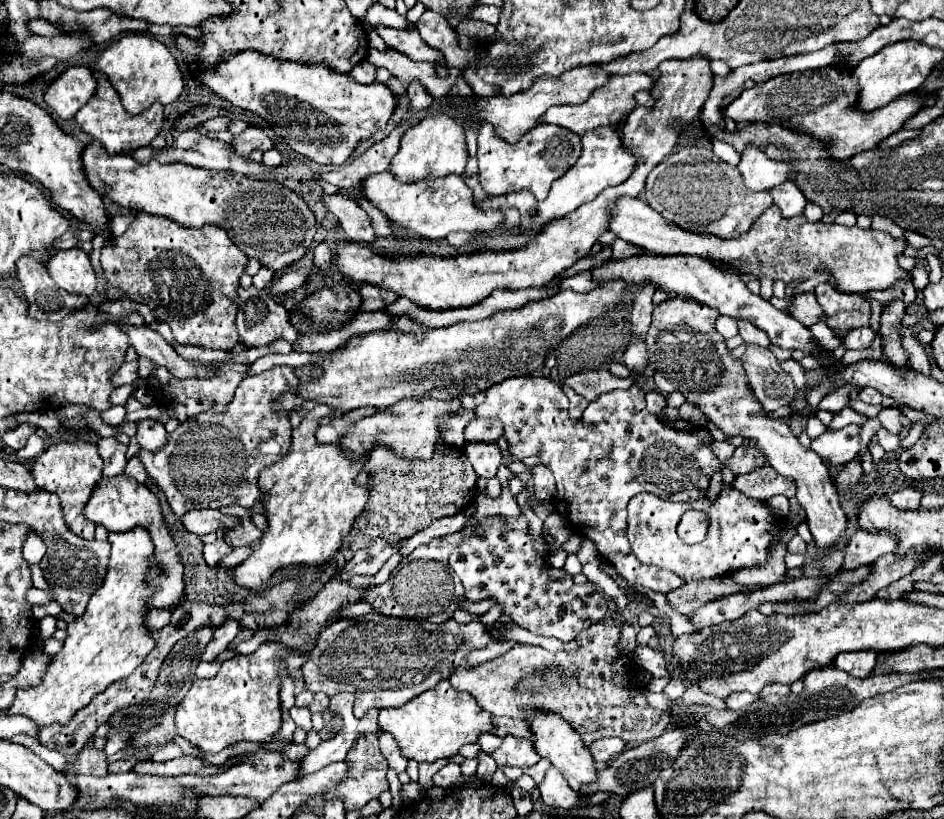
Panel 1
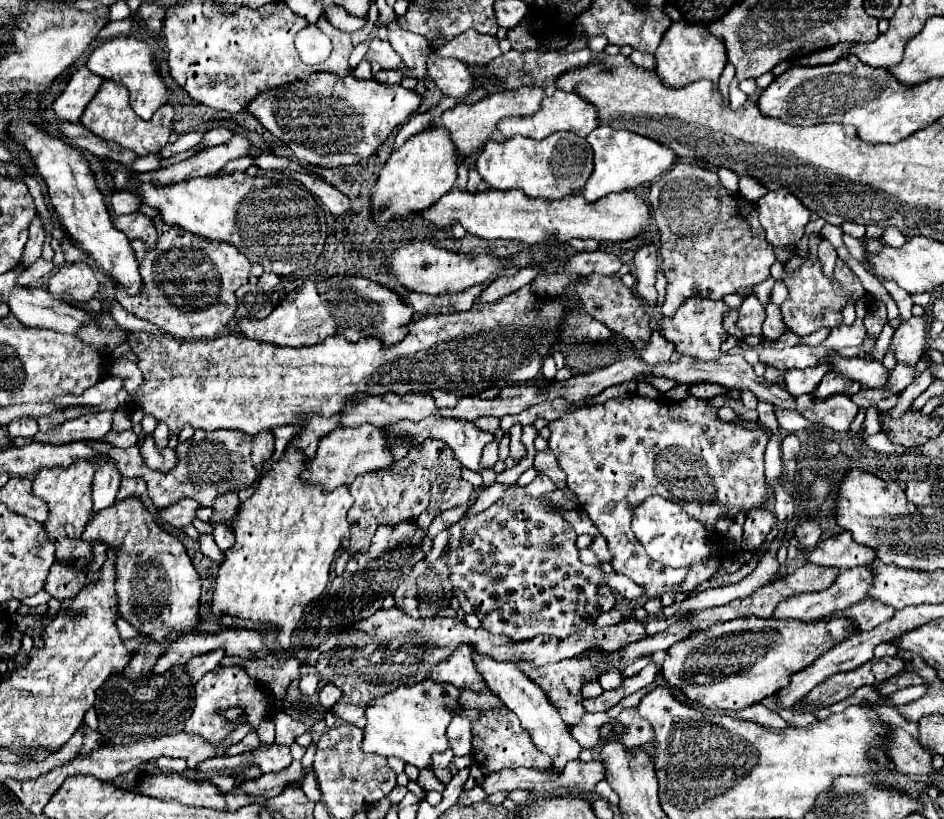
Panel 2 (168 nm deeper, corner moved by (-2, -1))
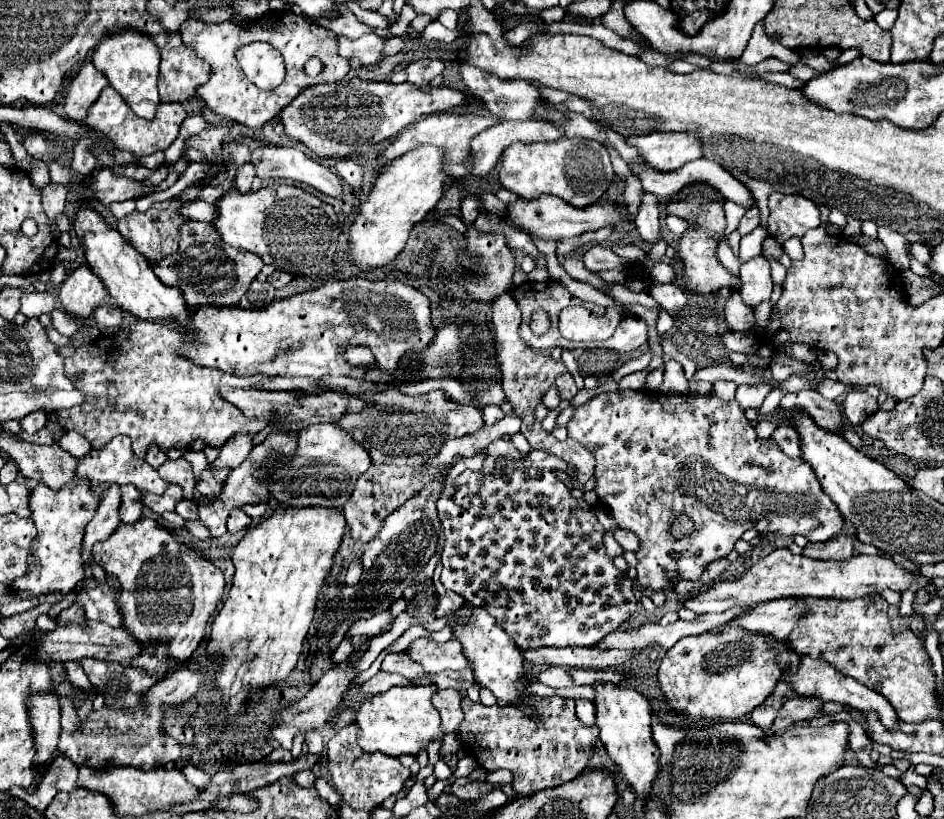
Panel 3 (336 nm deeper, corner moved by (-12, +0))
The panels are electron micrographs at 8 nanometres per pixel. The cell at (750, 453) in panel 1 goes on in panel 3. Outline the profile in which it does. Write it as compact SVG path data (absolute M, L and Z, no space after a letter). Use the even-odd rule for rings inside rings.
M632 389L614 391L614 393L600 393L592 401L584 403L582 407L578 407L574 411L572 419L568 421L568 437L582 443L584 447L588 447L588 451L596 459L596 469L594 469L596 487L594 487L594 491L596 491L602 507L606 507L606 511L616 519L620 529L628 529L640 539L640 547L636 551L636 557L638 557L638 565L636 565L638 579L636 581L640 583L640 587L650 589L650 591L668 593L682 579L698 581L710 563L726 557L734 549L734 543L740 539L740 535L746 529L756 529L758 533L778 533L780 531L782 535L804 535L804 537L808 537L808 541L820 543L820 541L828 541L828 539L836 537L844 525L840 511L836 509L836 505L832 505L832 499L824 493L816 475L810 471L810 465L804 459L798 459L798 457L792 459L786 453L782 453L782 449L776 445L776 441L760 439L756 435L754 427L750 425L750 421L744 417L744 409L738 405L736 399L724 401L724 399L716 397L714 393L708 393L708 395L664 395L664 393L632 391ZM674 513L686 513L694 521L696 531L692 531L692 537L684 537L684 541L672 541L672 537L668 537L668 521L672 519Z

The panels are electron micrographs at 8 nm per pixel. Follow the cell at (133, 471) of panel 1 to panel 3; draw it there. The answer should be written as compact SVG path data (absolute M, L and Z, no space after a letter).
M134 485L122 487L122 503L120 503L120 519L122 523L134 523L142 515L142 493Z

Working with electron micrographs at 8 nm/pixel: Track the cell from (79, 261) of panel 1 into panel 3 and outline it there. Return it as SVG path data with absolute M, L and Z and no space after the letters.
M80 265L64 279L58 297L66 313L88 317L108 299L108 291L100 277L88 265Z

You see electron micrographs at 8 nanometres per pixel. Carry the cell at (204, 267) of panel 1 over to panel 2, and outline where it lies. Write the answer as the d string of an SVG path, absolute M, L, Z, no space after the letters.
M156 220L158 244L148 248L144 242L132 242L144 280L142 294L128 296L116 288L116 300L134 316L156 324L162 332L182 340L212 340L228 330L236 312L236 290L248 282L250 262L232 244L218 244L190 234L180 226L168 226Z

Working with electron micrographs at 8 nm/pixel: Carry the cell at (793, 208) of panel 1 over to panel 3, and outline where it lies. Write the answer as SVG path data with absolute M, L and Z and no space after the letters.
M772 193L768 197L768 233L782 245L790 237L804 237L808 229L814 229L820 225L820 209L806 197L802 195L782 195L782 193Z

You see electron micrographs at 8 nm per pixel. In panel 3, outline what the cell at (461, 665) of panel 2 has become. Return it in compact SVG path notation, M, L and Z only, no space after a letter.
M418 639L408 647L410 657L424 667L426 673L442 673L446 669L472 669L472 661L464 655L460 641L434 643L430 639Z

